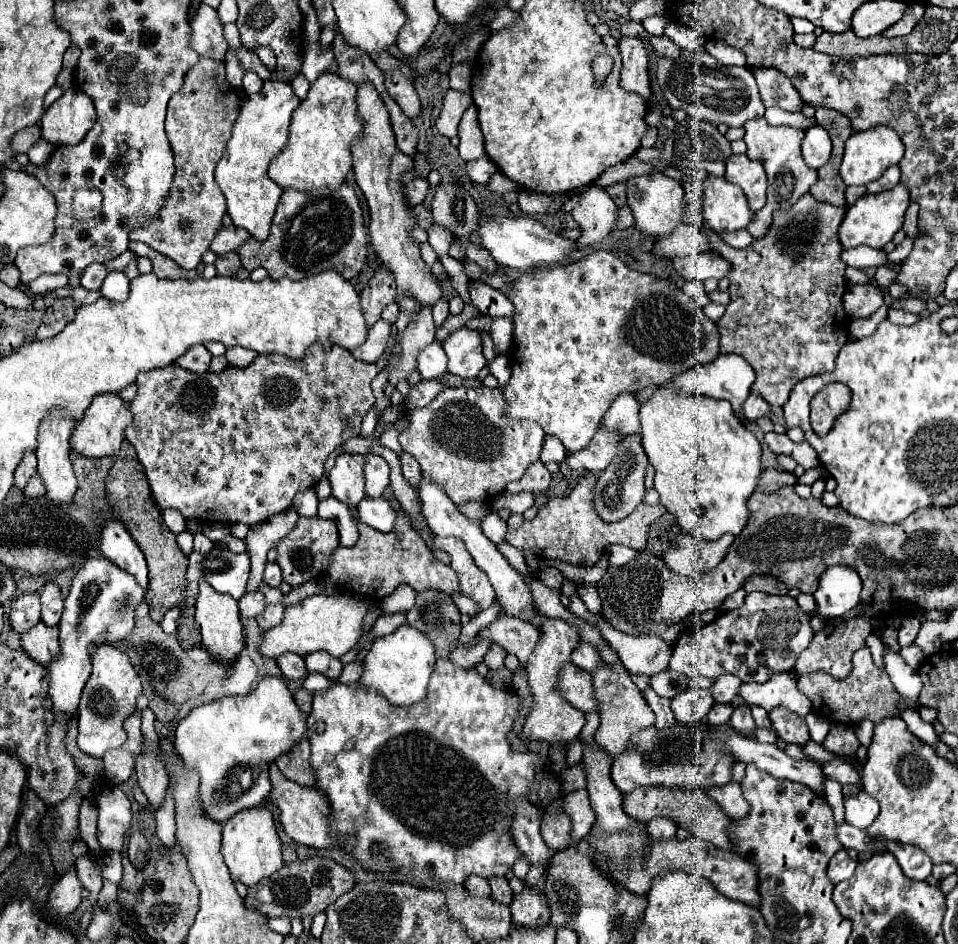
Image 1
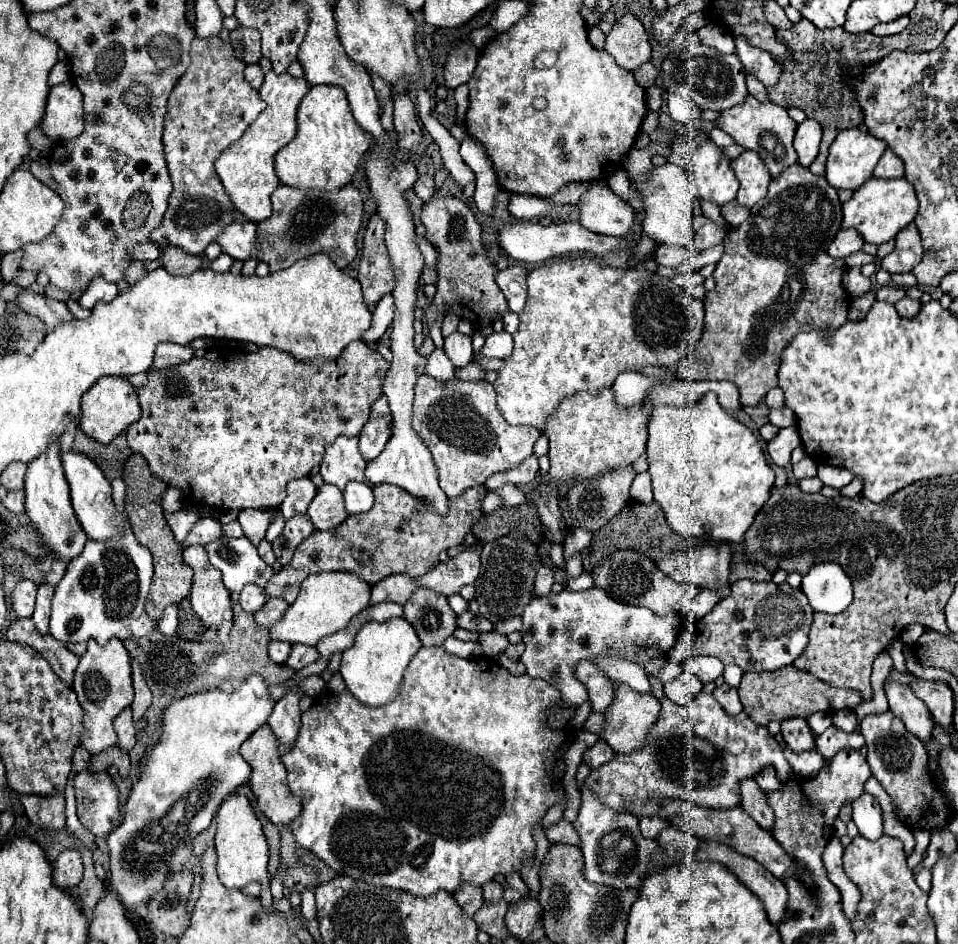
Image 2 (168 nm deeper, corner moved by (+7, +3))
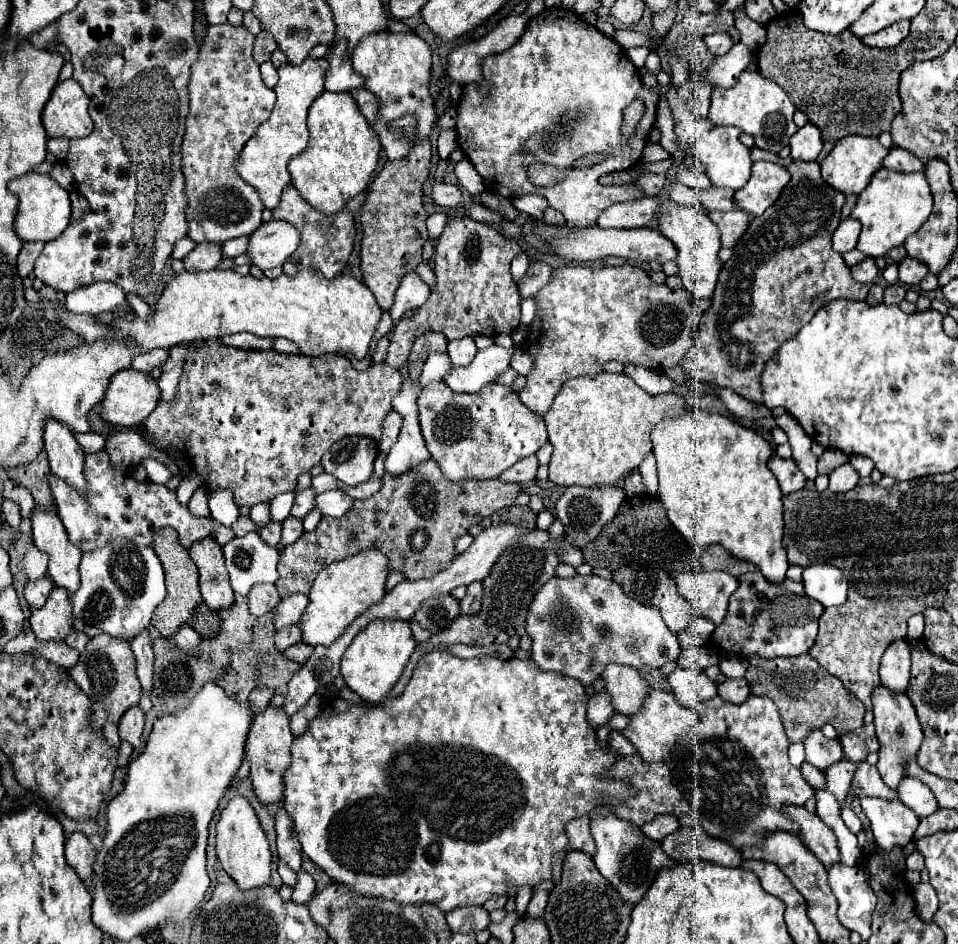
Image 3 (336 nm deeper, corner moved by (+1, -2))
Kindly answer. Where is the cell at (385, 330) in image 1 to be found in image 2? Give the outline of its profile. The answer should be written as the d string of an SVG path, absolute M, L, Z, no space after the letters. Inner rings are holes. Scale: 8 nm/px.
M385 295L385 297L377 303L377 307L375 307L375 311L373 311L373 323L371 323L371 327L363 333L361 341L367 343L367 345L377 343L377 341L385 335L385 331L389 329L391 321L393 321L393 299L391 299L391 295Z

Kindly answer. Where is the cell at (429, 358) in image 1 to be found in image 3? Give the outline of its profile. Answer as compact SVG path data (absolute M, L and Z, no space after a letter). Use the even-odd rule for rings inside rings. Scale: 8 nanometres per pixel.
M497 344L477 352L475 360L469 366L453 366L449 376L445 378L445 384L453 392L465 392L475 394L483 386L491 384L499 374L503 374L509 368L509 360L515 352L513 348L501 348Z

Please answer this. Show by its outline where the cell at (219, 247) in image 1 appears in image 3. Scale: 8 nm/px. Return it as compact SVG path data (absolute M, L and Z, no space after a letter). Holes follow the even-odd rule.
M271 220L251 234L247 254L261 270L283 266L297 250L299 238L301 236L295 226L285 224L285 220Z

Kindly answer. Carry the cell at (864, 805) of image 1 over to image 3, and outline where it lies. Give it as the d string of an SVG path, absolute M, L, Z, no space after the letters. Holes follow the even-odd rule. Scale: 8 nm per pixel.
M865 796L861 800L861 808L871 820L871 830L881 850L893 852L897 846L903 848L913 840L913 834L919 826L919 818L901 800Z

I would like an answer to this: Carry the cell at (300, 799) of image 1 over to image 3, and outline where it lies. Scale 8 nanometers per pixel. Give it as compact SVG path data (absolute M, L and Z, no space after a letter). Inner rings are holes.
M267 706L263 712L257 712L257 718L249 728L245 752L251 760L251 780L253 780L255 794L263 804L277 804L283 798L283 772L291 760L291 742L293 742L293 734L285 710Z

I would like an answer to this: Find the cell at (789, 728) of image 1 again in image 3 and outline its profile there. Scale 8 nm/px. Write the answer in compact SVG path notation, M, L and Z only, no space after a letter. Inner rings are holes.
M813 730L803 740L803 744L807 750L807 762L821 770L827 770L829 766L845 760L845 752L839 738L825 738L819 730Z

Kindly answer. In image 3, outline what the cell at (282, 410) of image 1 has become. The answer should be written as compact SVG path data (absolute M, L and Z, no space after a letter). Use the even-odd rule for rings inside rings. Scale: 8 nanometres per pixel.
M219 338L199 342L185 360L177 400L159 402L143 422L151 440L163 450L179 448L191 458L197 472L207 476L209 490L233 490L237 506L255 506L269 502L281 492L295 490L297 478L319 464L333 442L345 436L367 436L381 440L381 422L391 412L391 400L401 390L401 374L395 368L371 364L367 370L355 370L339 354L303 356L281 354L277 350L241 350L225 346Z

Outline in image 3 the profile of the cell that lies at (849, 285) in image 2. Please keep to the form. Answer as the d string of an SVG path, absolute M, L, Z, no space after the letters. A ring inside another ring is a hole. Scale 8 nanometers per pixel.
M865 258L863 262L851 266L851 272L853 272L853 278L857 282L873 282L877 278L877 274L879 274L875 258Z

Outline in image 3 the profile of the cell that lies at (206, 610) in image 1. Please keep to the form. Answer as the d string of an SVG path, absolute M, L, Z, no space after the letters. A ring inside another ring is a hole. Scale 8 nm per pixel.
M207 536L203 540L197 540L189 548L189 554L199 568L199 588L205 604L211 610L229 608L233 604L233 588L223 564L221 546L211 536Z

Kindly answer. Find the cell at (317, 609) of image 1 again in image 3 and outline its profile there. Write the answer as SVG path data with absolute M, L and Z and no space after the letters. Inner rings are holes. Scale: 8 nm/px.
M365 550L345 560L333 562L325 570L321 570L309 592L309 606L305 610L305 616L299 622L303 640L311 646L329 646L357 616L361 616L369 606L379 604L385 596L385 580L389 574L387 564L389 558L379 550Z

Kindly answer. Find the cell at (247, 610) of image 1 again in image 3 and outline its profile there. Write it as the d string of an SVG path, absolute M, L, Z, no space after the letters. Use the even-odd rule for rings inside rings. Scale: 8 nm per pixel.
M255 584L249 594L249 612L255 616L255 618L261 618L265 614L269 614L271 610L275 610L275 606L279 604L279 594L277 594L277 588L275 584Z

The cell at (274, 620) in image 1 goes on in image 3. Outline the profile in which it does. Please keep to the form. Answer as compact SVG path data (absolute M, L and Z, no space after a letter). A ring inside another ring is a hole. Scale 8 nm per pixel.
M293 594L287 596L285 600L279 602L279 606L275 608L275 628L283 628L289 624L297 624L307 608L309 598L305 594Z

